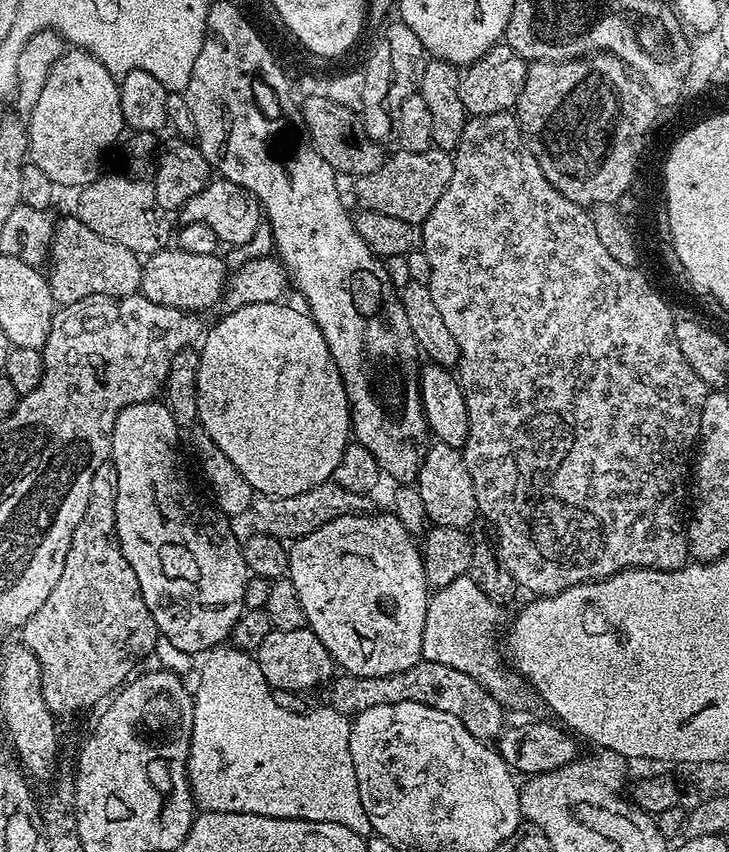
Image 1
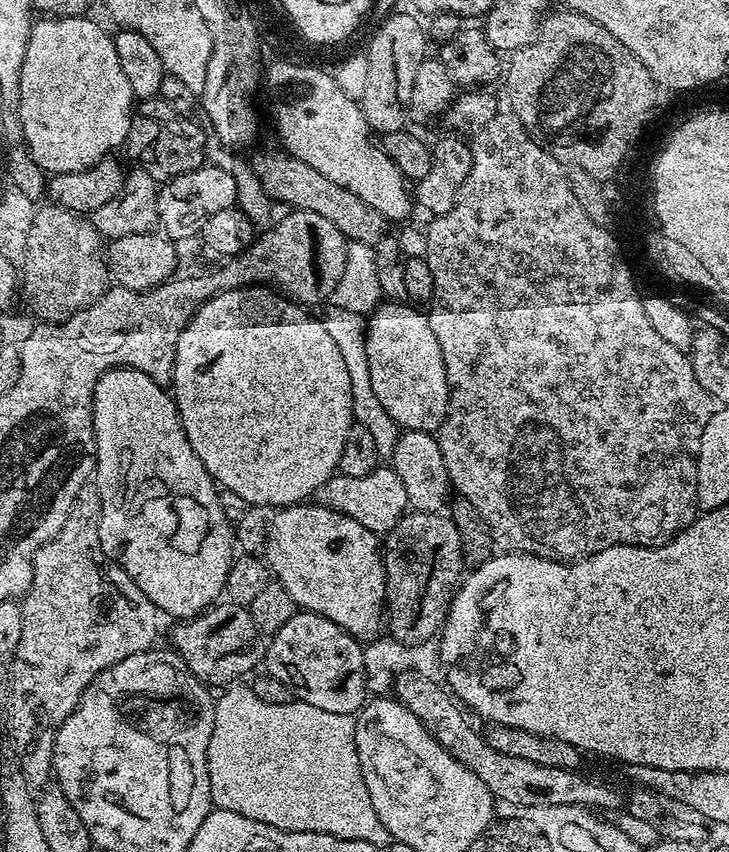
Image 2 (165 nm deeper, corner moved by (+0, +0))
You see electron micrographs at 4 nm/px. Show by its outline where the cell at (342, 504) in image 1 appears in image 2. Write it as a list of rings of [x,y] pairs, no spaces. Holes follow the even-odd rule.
[[[381,466],[362,478],[346,478],[339,474],[321,486],[315,494],[315,503],[323,508],[334,510],[346,518],[354,518],[366,530],[377,534],[386,534],[398,526],[398,522],[409,511],[406,489],[402,486],[402,478],[398,478],[391,466]]]

